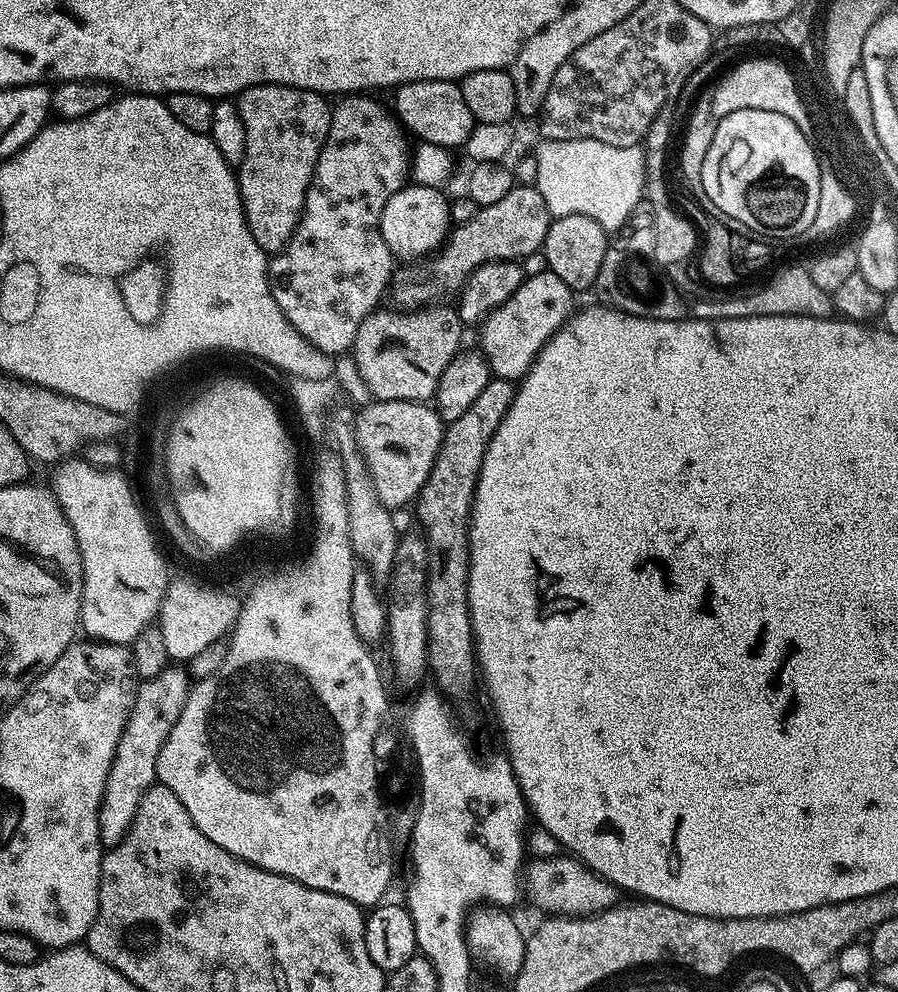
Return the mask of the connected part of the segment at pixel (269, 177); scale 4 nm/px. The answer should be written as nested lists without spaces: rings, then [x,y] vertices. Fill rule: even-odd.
[[[259,84],[253,88],[247,88],[245,92],[239,93],[235,106],[240,112],[242,126],[245,127],[245,156],[238,165],[238,183],[240,185],[240,205],[244,208],[245,222],[248,224],[249,232],[253,235],[254,241],[267,253],[275,254],[287,244],[296,229],[300,220],[300,214],[304,210],[304,195],[308,193],[308,185],[312,183],[312,177],[316,171],[316,159],[320,153],[321,146],[326,142],[326,134],[330,130],[330,118],[332,108],[327,104],[325,97],[319,92],[311,92],[305,88],[288,88],[284,84]]]

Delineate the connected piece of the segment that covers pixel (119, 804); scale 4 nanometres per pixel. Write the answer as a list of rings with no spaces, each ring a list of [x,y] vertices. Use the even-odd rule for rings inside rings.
[[[183,667],[164,668],[154,678],[143,681],[137,687],[136,704],[116,747],[112,769],[108,772],[108,781],[104,787],[104,803],[100,805],[98,834],[105,849],[113,848],[124,840],[124,835],[134,822],[134,814],[138,810],[138,802],[144,797],[144,791],[157,783],[158,754],[170,730],[174,730],[174,722],[178,722],[188,697],[190,679],[180,668]]]

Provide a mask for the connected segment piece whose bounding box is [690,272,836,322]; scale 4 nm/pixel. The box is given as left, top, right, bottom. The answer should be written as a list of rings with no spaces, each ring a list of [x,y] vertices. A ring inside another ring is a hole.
[[[784,272],[779,277],[780,280],[774,278],[773,283],[757,287],[757,292],[752,292],[749,296],[736,296],[733,300],[704,300],[693,308],[691,305],[691,315],[697,320],[713,322],[747,316],[809,316],[827,320],[836,312],[832,293],[812,283],[808,276],[804,276],[804,272]]]

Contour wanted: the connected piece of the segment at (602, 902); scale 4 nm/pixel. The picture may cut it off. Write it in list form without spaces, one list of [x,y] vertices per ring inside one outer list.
[[[568,854],[560,856],[544,856],[526,868],[526,892],[541,908],[556,918],[587,918],[599,916],[601,912],[609,912],[622,900],[621,889],[609,880],[604,880],[597,872],[587,868],[585,864]]]

